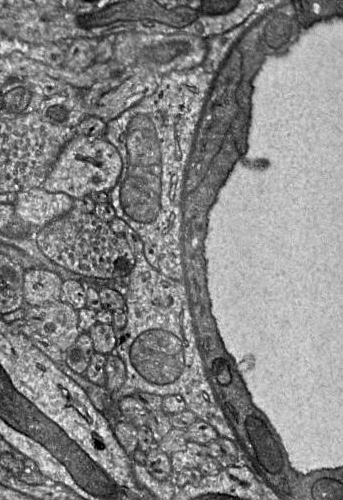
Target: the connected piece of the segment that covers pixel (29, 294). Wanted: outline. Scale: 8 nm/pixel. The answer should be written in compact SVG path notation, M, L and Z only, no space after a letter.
M32 268L24 273L23 297L25 305L43 306L60 300L62 278L44 268Z

